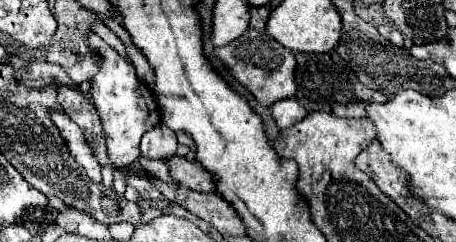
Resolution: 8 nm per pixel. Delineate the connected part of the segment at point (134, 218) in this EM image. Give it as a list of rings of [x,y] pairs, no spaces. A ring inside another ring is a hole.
[[[128,202],[126,208],[122,210],[120,220],[130,222],[130,224],[134,224],[134,226],[140,226],[140,224],[142,224],[142,210],[140,210],[140,206],[134,204],[134,202]]]

